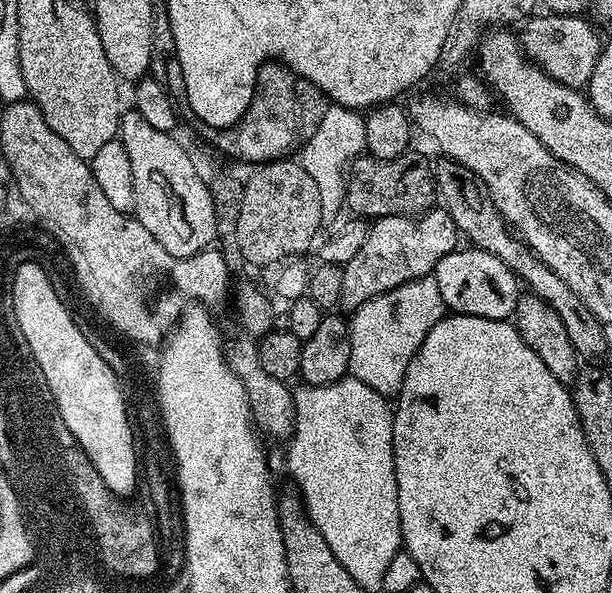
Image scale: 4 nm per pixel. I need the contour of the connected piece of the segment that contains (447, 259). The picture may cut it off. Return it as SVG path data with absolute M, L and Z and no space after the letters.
M457 247L450 255L438 259L434 276L444 300L444 308L452 313L508 321L515 314L516 304L522 296L522 286L510 267L506 267L502 259L475 247Z

